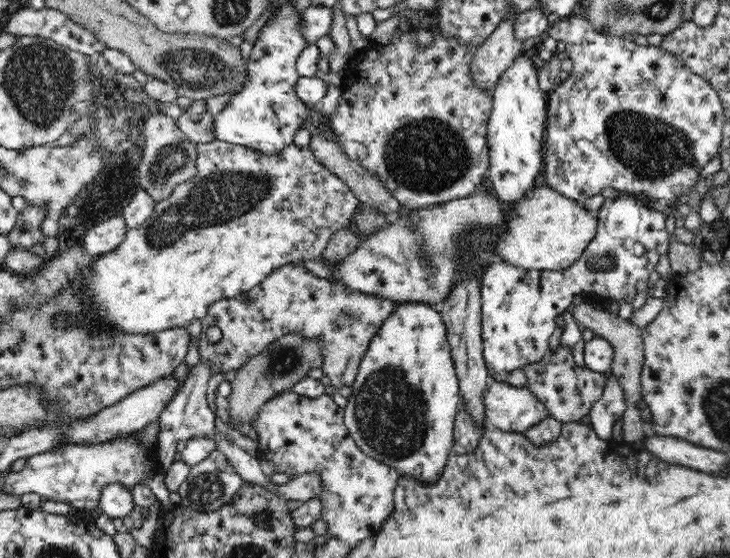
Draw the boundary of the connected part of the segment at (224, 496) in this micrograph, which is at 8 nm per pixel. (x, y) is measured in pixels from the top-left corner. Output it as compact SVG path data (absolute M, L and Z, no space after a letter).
M216 449L208 455L206 460L192 466L186 480L178 487L177 493L180 495L180 504L184 507L198 512L214 512L230 503L244 484L246 482L229 463L227 456Z

